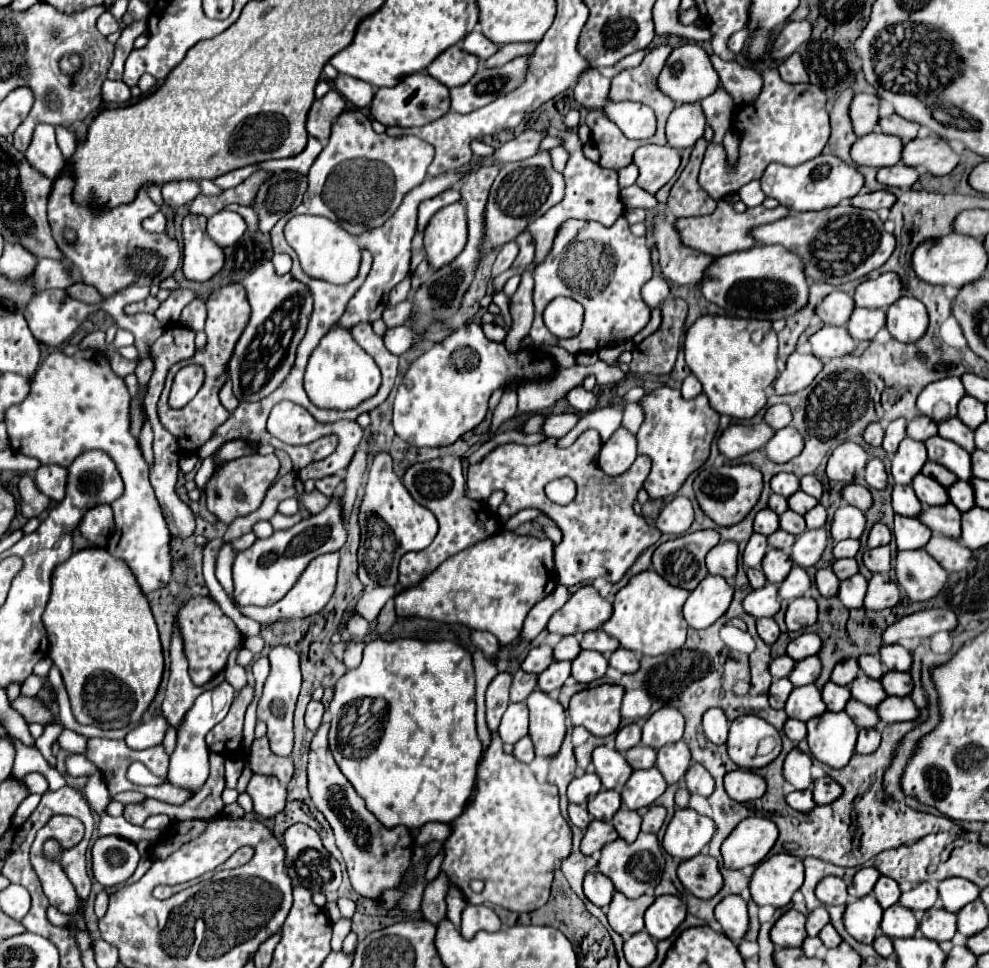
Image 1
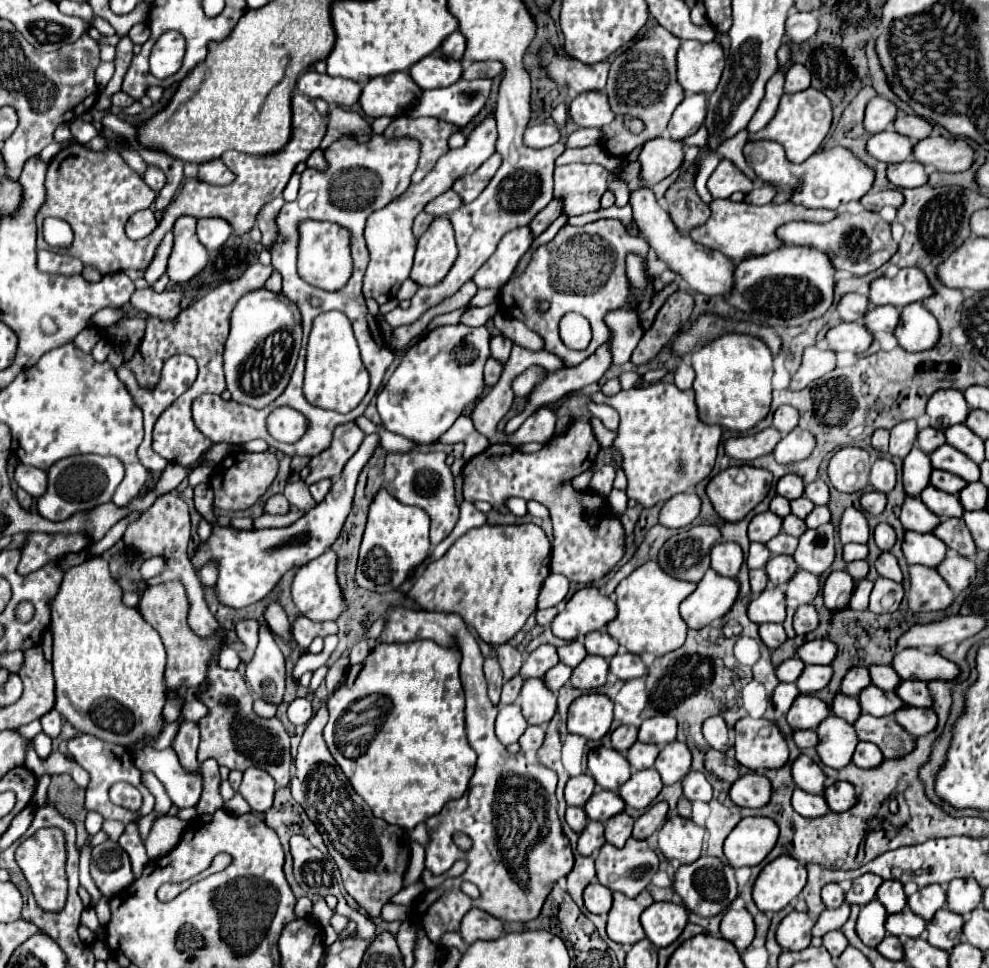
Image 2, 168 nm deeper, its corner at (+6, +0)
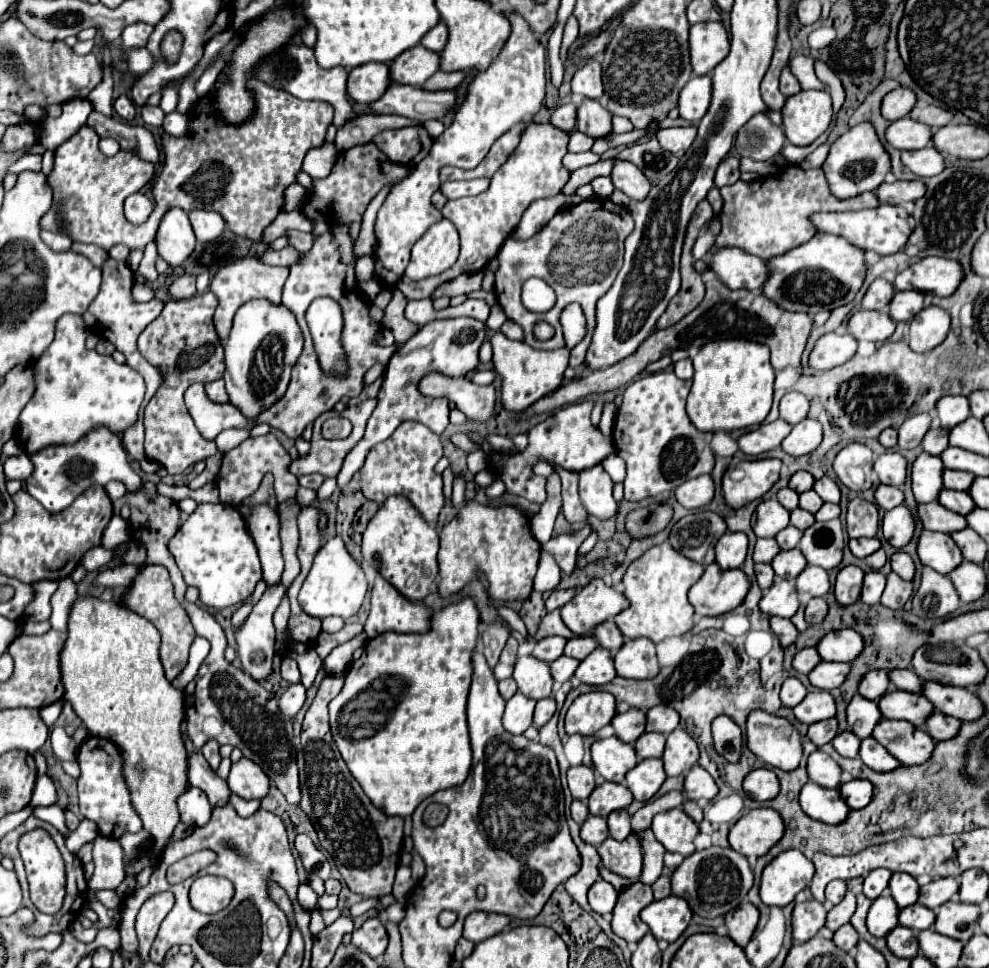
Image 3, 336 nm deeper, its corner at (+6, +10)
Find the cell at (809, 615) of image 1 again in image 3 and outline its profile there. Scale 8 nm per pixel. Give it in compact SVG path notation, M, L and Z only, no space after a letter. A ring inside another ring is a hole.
M810 599L810 603L806 605L806 621L810 625L822 623L826 613L828 613L828 603L824 599Z

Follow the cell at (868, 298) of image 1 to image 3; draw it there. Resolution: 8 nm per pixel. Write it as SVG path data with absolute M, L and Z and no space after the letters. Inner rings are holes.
M926 257L920 263L914 263L906 271L898 273L894 285L898 291L916 289L938 297L948 297L958 289L962 279L964 271L956 259Z

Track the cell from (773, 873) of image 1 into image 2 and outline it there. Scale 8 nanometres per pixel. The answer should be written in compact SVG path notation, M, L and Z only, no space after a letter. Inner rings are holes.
M790 855L770 861L754 881L752 897L760 911L780 911L800 895L806 885L806 867Z

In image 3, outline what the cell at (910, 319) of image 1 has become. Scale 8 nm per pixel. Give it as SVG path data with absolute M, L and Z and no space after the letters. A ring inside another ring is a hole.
M926 307L910 321L908 329L908 343L916 353L930 351L938 347L950 331L950 315L940 307Z

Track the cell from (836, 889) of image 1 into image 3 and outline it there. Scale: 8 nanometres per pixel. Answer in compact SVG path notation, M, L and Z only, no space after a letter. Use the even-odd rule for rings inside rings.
M836 879L836 881L828 883L828 887L826 887L826 901L828 903L836 905L836 903L840 903L844 899L844 895L846 895L846 883L844 881Z

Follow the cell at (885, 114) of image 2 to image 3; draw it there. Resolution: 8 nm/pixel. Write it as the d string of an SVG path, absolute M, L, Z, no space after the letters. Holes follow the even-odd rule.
M898 87L884 97L882 115L888 121L896 121L896 119L906 117L914 105L916 105L916 93L908 87Z

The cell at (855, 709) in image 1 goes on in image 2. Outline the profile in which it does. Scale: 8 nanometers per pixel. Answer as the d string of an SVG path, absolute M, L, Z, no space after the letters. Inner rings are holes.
M862 713L854 721L860 741L870 741L880 747L884 757L900 757L914 749L914 737L908 735L894 717L872 717Z

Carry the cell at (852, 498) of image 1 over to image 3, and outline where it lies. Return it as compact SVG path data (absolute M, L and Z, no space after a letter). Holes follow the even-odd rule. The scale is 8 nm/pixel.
M880 485L880 487L876 489L876 503L878 503L882 509L888 511L888 509L904 503L904 493L902 493L902 489L898 489L898 487Z

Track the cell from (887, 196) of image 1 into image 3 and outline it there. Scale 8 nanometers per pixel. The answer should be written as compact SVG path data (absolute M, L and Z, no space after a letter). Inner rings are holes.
M894 181L894 183L882 183L882 187L876 191L882 205L900 205L906 201L916 201L924 195L924 183L922 181Z

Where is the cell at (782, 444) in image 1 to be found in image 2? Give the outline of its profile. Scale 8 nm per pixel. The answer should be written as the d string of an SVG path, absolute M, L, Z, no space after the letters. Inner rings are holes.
M792 429L788 435L784 435L780 439L780 443L776 445L776 449L772 451L774 459L778 463L794 463L794 461L802 461L806 459L812 449L814 449L814 435L810 431L804 429Z

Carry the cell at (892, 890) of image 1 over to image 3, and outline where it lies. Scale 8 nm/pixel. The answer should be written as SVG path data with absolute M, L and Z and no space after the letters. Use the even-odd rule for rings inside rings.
M894 873L892 879L890 879L890 891L892 891L892 897L898 903L898 907L904 909L904 907L910 907L918 901L920 887L918 887L918 883L912 875Z

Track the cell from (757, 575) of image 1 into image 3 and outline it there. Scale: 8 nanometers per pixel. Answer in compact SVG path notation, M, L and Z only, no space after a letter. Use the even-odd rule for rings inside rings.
M758 563L756 567L756 579L758 579L758 585L762 591L768 591L774 583L774 571L772 571L772 565L764 565L764 563Z

